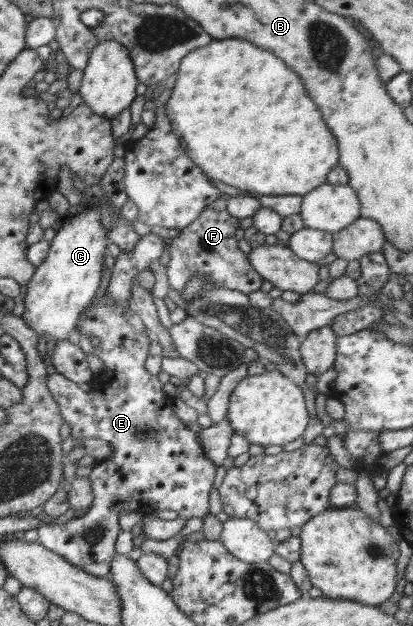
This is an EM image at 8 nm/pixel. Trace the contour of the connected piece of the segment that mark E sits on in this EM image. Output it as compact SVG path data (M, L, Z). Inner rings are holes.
M108 292L102 297L94 297L88 309L78 317L77 331L90 339L94 354L104 363L106 373L108 373L107 368L112 369L114 377L110 379L110 383L102 385L102 389L82 391L73 381L55 372L47 376L47 387L60 406L60 414L64 422L71 426L70 435L74 437L75 445L83 445L86 438L100 438L109 442L112 454L110 458L97 463L87 477L93 489L94 501L86 514L74 517L64 524L40 524L37 529L39 537L37 542L62 556L70 564L90 574L104 577L109 575L110 563L117 553L114 545L118 534L122 531L118 524L120 513L136 511L149 515L156 509L169 509L176 511L178 516L187 520L192 517L204 518L209 513L210 490L213 488L218 467L204 453L202 444L198 442L200 439L198 432L190 430L174 412L174 399L164 393L158 376L150 373L150 370L144 366L152 341L144 322L136 310L130 307L130 303L126 310L118 310L114 300L108 296Z

